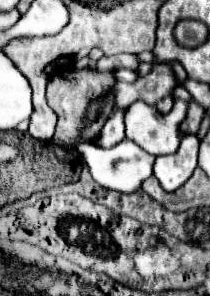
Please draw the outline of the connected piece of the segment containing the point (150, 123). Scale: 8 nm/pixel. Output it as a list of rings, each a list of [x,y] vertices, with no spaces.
[[[176,99],[169,114],[161,114],[155,106],[137,100],[127,108],[125,114],[125,134],[137,146],[153,156],[175,154],[181,142],[179,124],[183,122],[188,103]]]

